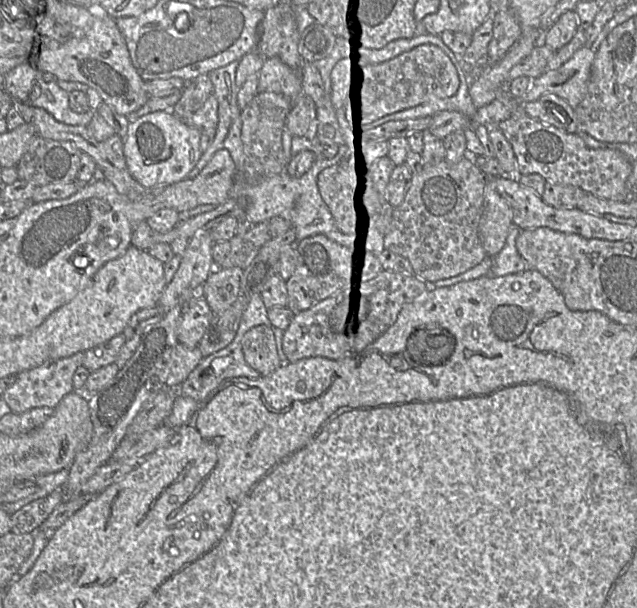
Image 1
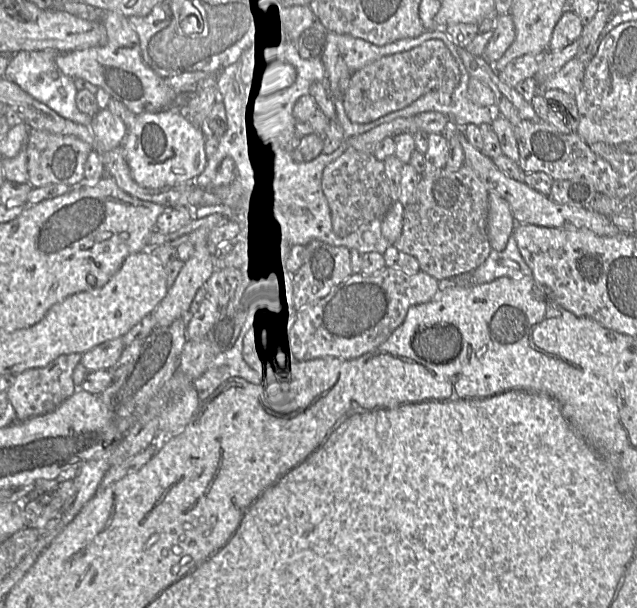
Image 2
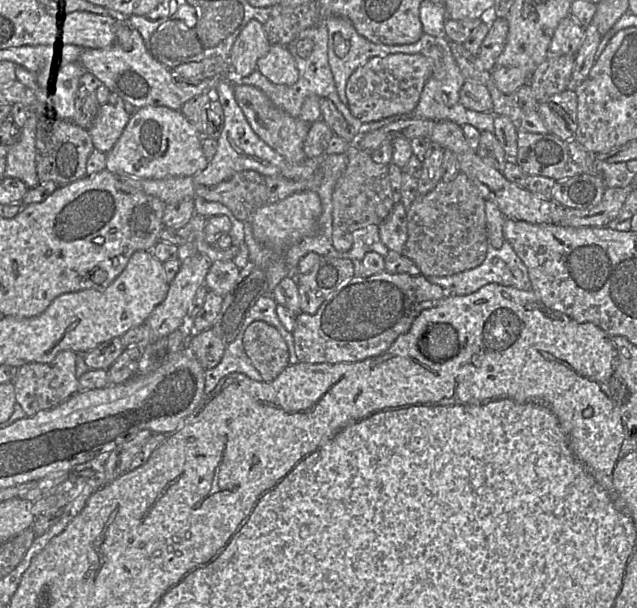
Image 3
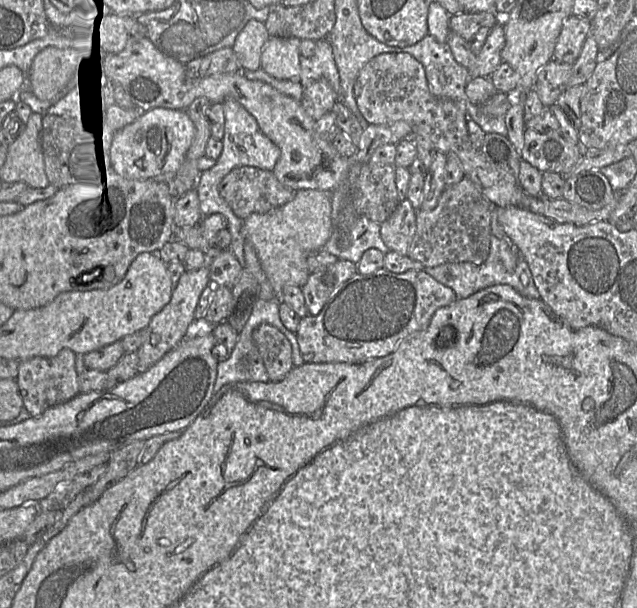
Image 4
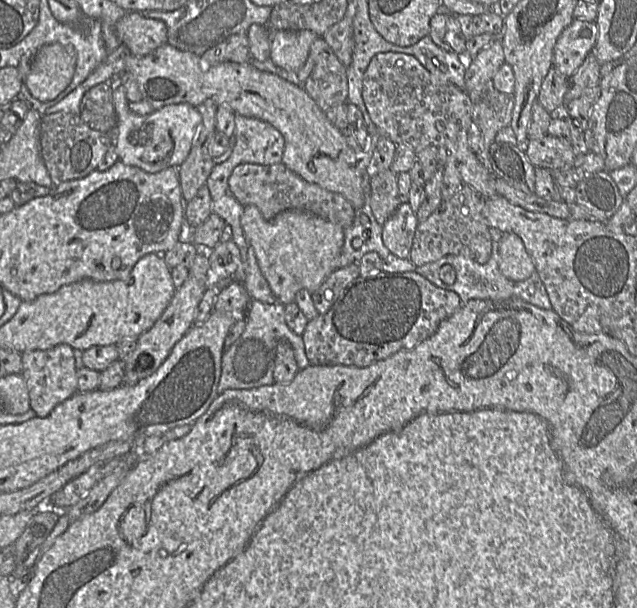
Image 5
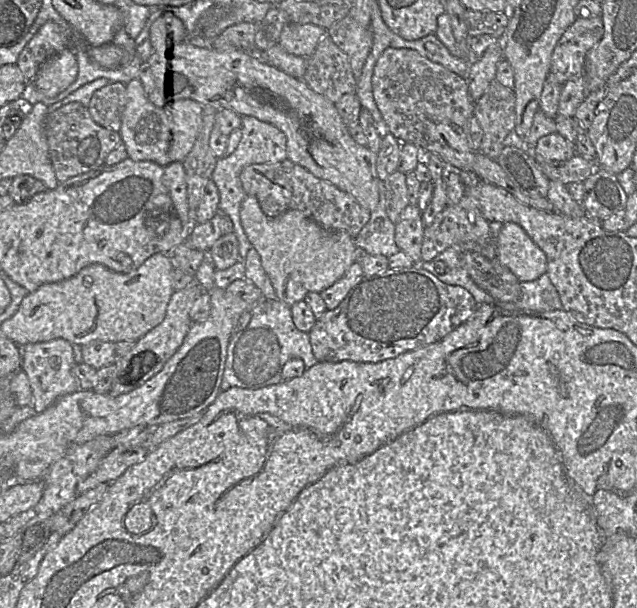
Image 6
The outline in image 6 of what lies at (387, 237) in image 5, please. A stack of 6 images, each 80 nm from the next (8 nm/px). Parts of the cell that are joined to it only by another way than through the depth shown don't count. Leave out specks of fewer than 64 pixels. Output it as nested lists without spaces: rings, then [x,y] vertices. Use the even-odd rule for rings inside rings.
[[[408,204],[395,224],[395,243],[414,262],[421,261],[421,244],[424,226],[421,210],[416,205]]]

